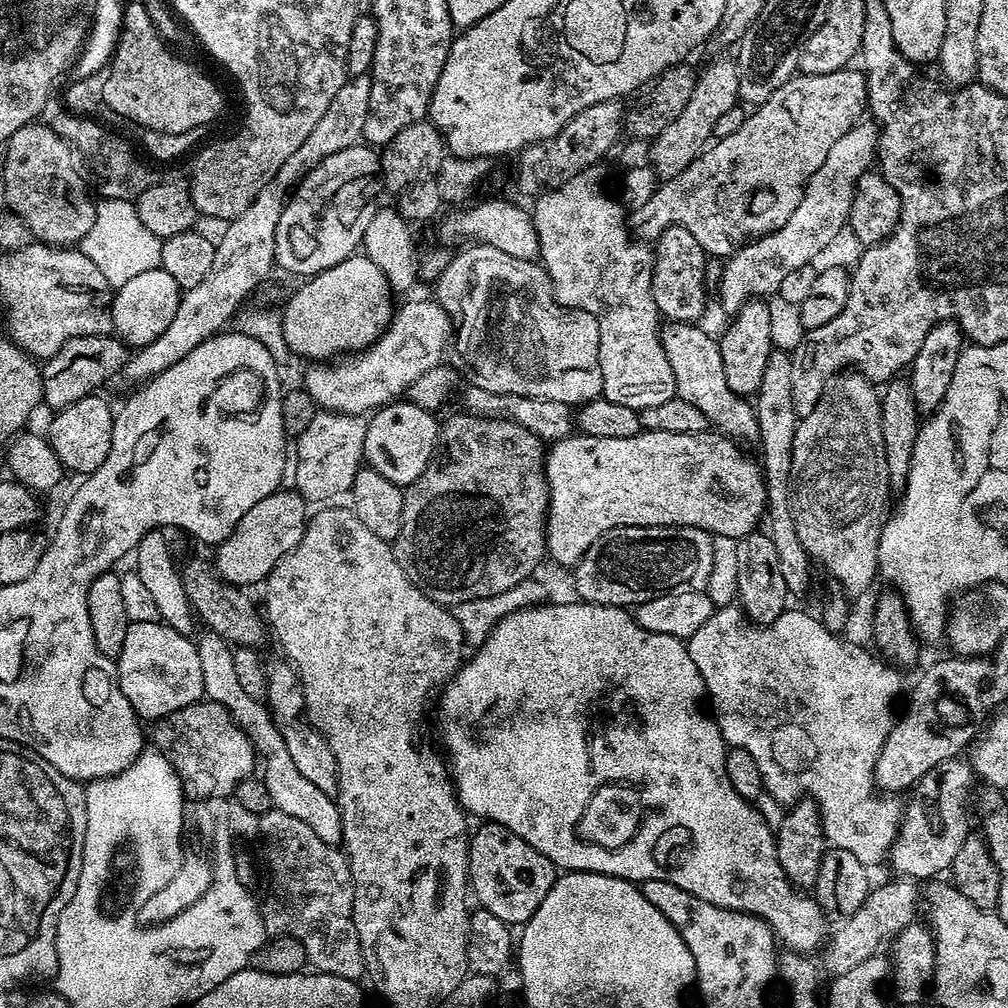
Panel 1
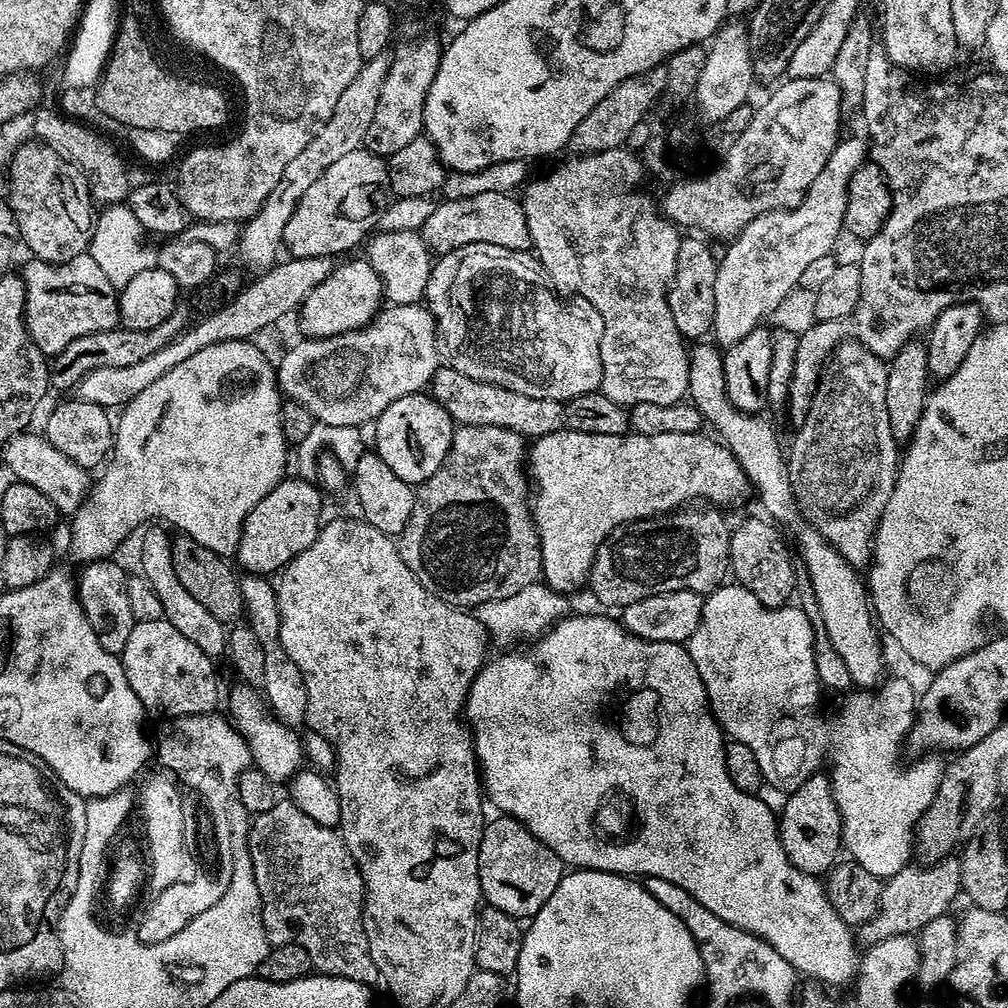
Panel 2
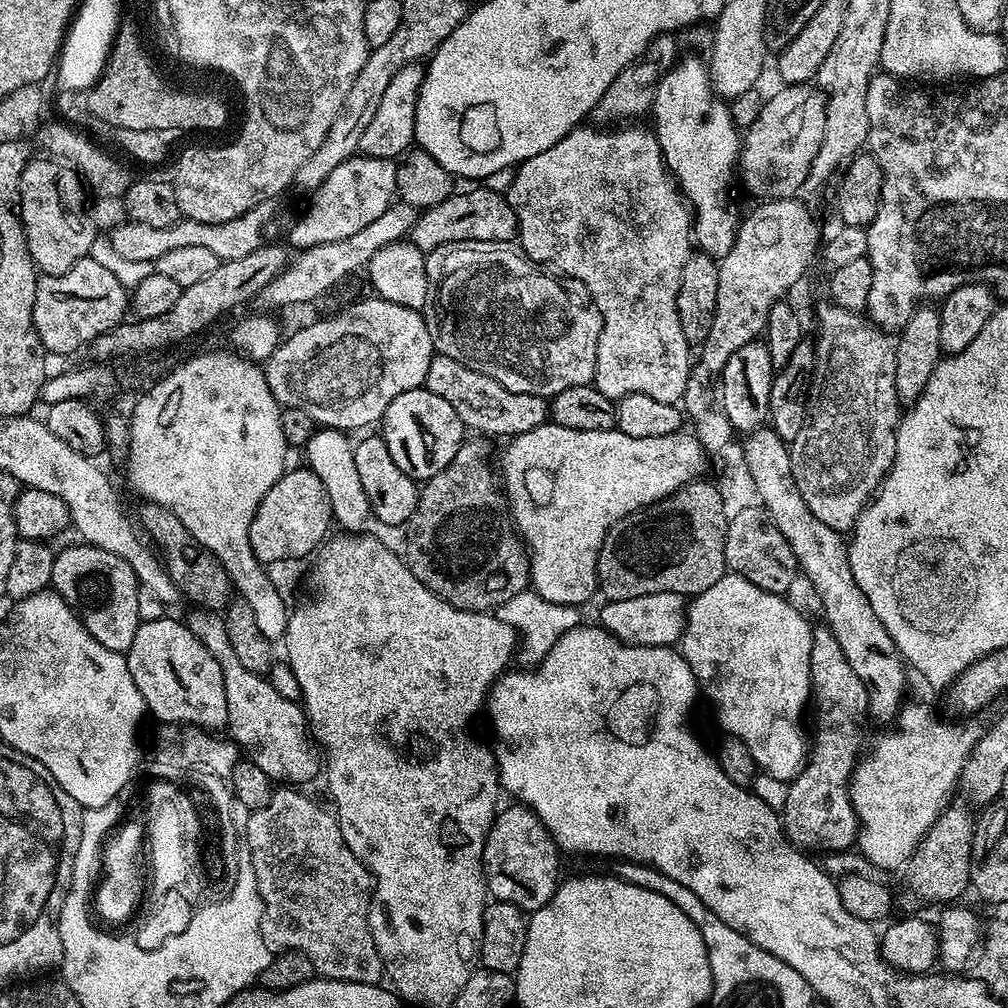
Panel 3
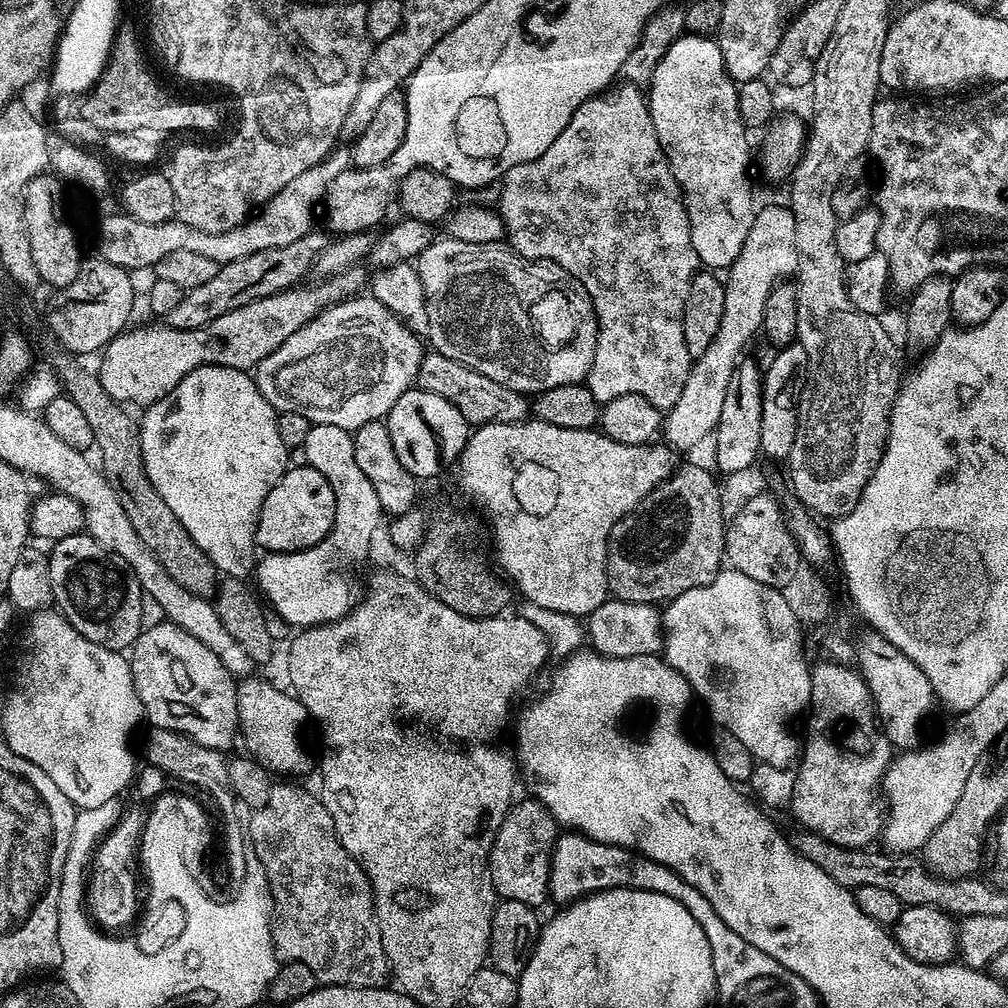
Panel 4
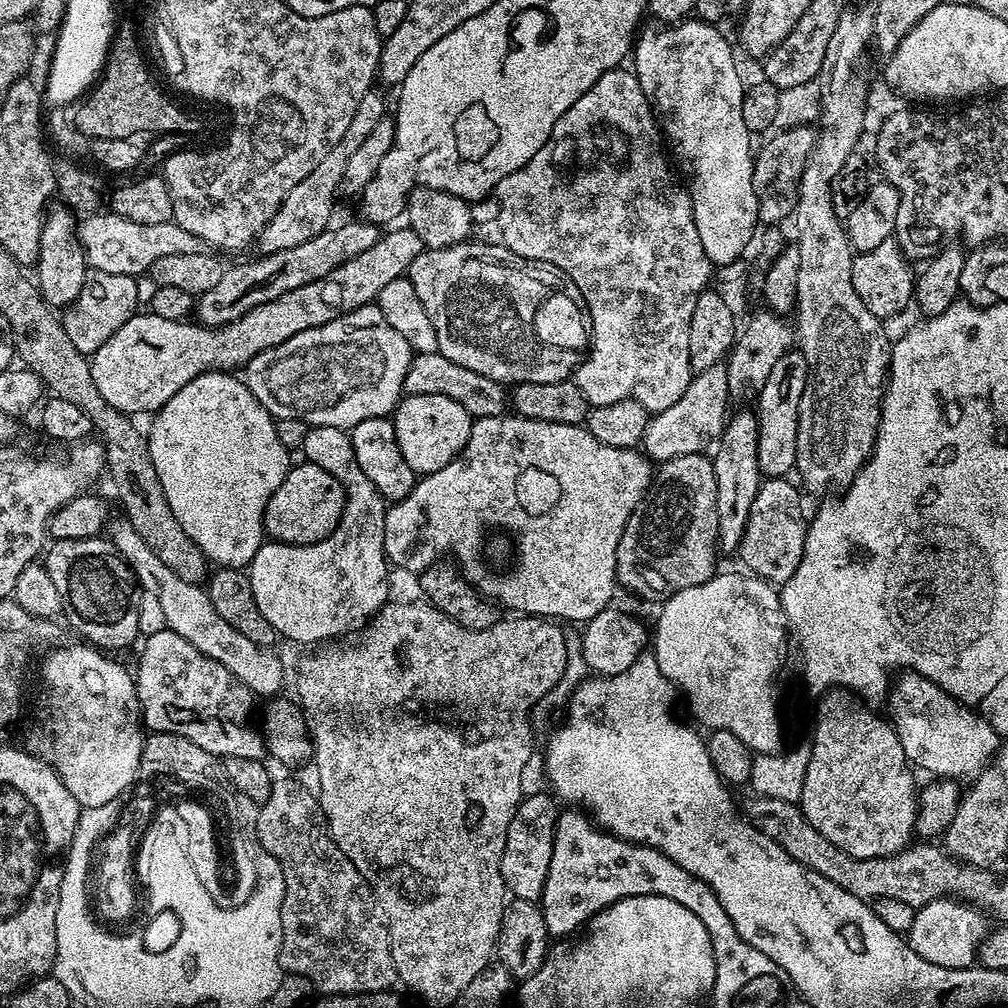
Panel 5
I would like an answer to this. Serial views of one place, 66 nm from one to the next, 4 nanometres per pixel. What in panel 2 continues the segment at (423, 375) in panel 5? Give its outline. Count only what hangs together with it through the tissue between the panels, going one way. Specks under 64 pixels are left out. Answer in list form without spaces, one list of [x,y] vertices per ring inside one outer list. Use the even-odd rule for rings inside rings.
[[[447,366],[437,367],[432,375],[430,395],[452,415],[457,425],[502,426],[514,430],[525,438],[545,436],[565,427],[564,404],[550,398],[530,398],[530,394],[517,394],[515,390],[506,390],[490,382],[478,382],[466,374]]]

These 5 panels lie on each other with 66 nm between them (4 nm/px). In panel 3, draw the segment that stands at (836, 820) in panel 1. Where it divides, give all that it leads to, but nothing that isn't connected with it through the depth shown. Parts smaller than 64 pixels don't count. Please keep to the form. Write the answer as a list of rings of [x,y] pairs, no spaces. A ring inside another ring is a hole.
[[[725,574],[710,586],[710,590],[691,597],[686,608],[684,635],[678,651],[686,658],[690,670],[694,670],[697,685],[708,695],[716,720],[727,735],[746,742],[750,754],[754,754],[757,769],[763,775],[790,782],[800,773],[810,751],[809,741],[804,741],[800,729],[800,715],[804,703],[812,695],[810,678],[810,642],[812,624],[783,595],[770,593],[747,581],[742,576]],[[905,703],[899,709],[900,732],[888,732],[872,748],[872,756],[865,755],[852,769],[848,793],[858,821],[857,849],[875,869],[903,869],[932,823],[949,807],[952,791],[957,791],[960,775],[982,735],[982,727],[976,718],[964,718],[959,722],[939,720],[924,704]]]

